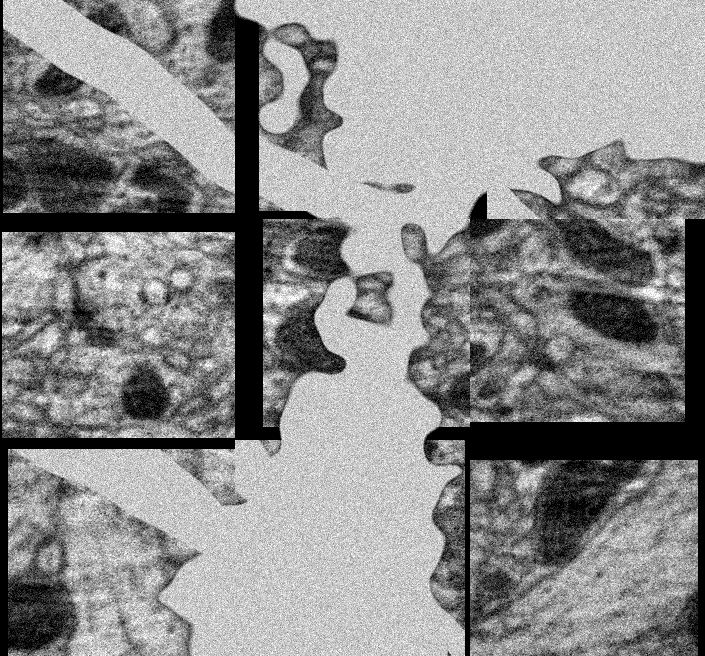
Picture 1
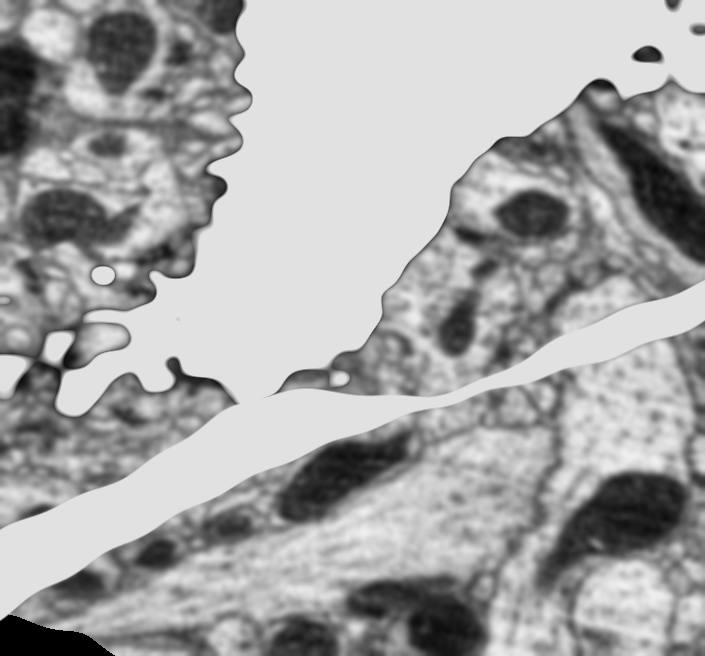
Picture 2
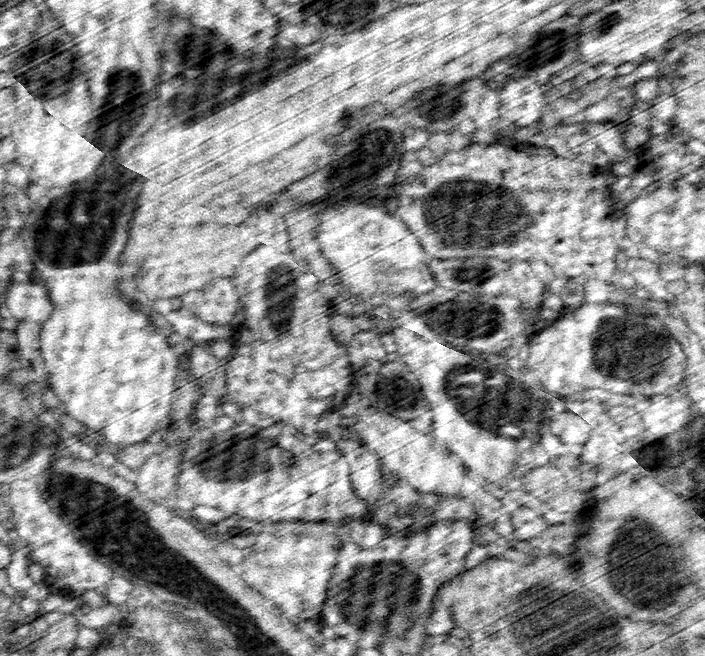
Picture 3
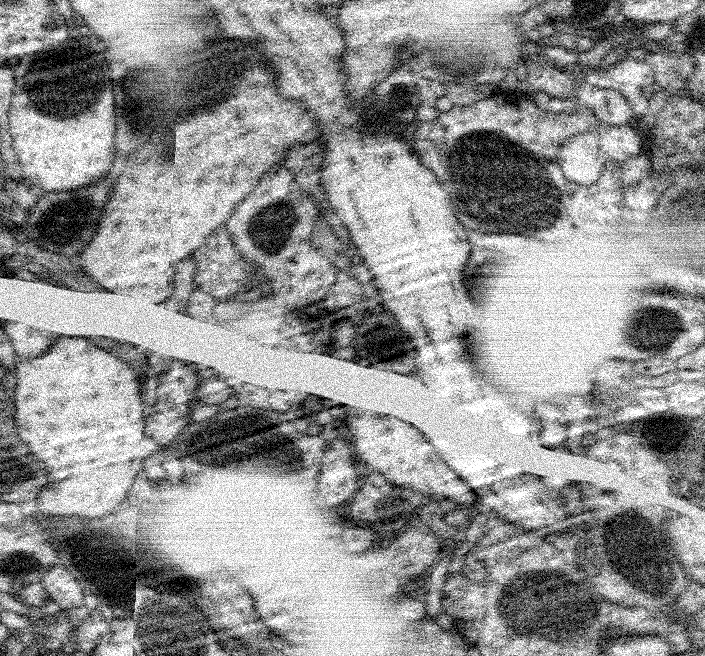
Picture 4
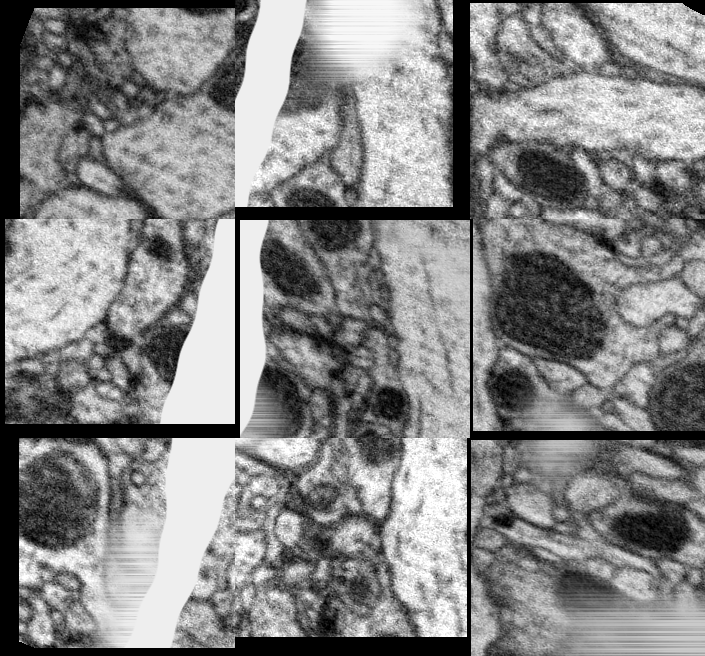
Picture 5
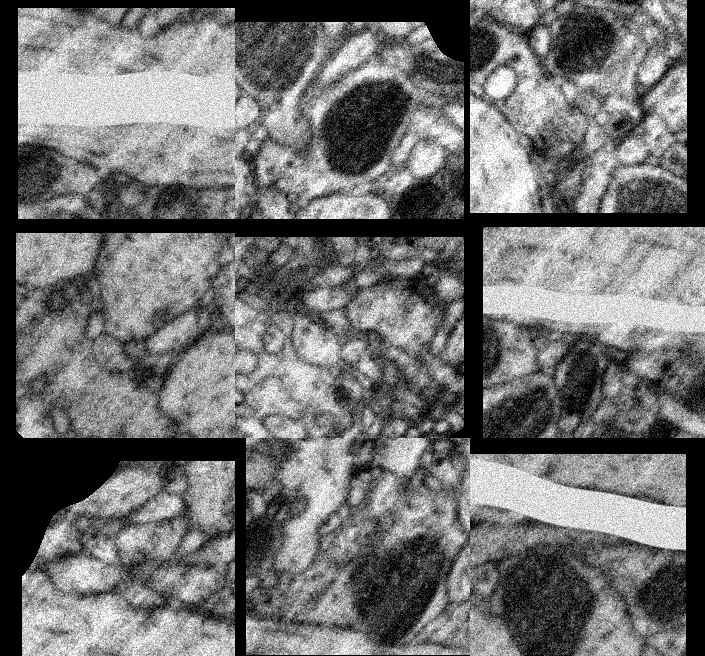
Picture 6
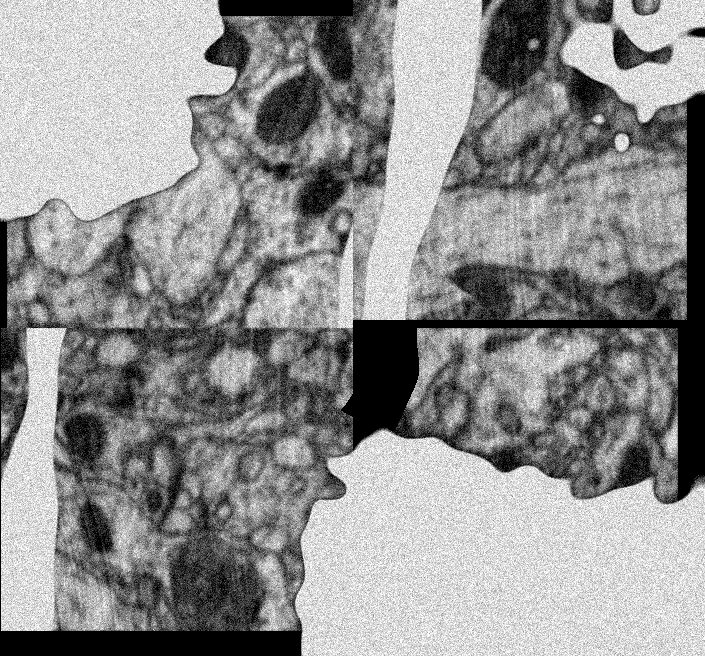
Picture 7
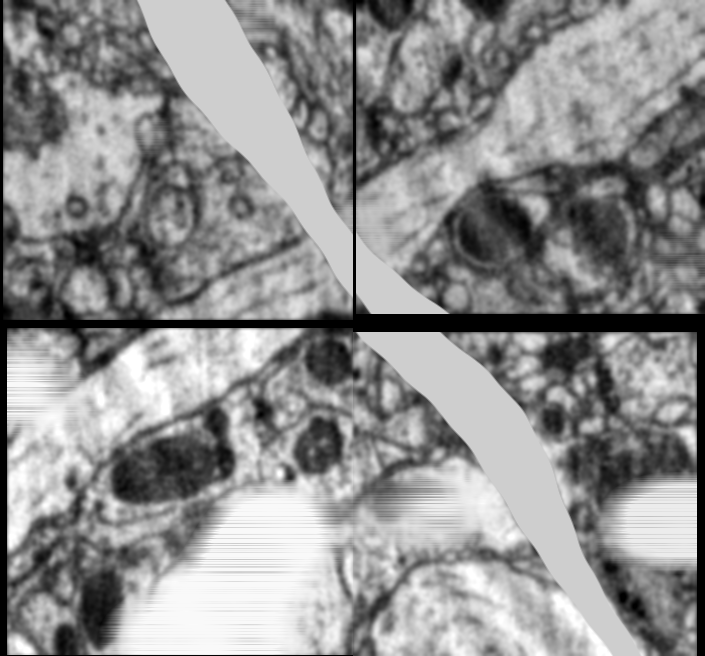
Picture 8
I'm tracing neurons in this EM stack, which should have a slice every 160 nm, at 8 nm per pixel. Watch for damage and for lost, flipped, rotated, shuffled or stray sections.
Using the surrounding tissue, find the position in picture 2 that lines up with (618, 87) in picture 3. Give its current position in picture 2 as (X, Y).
(35, 460)

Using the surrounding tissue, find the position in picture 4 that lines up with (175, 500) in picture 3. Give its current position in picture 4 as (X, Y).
(155, 494)

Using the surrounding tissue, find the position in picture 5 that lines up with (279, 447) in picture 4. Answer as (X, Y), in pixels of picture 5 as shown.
(285, 418)

